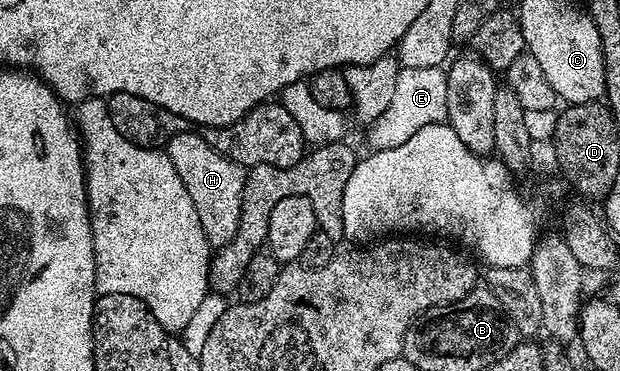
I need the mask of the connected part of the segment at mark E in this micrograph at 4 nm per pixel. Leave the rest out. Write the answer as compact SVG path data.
M413 67L412 69L400 68L399 74L397 75L397 87L394 88L393 99L390 100L389 107L381 113L380 117L369 125L369 131L371 134L368 135L367 141L371 144L372 150L377 149L392 149L393 147L401 147L401 143L405 143L405 139L410 139L413 134L417 131L421 131L421 127L429 127L430 125L437 125L447 120L446 113L446 79L447 74L440 67Z

